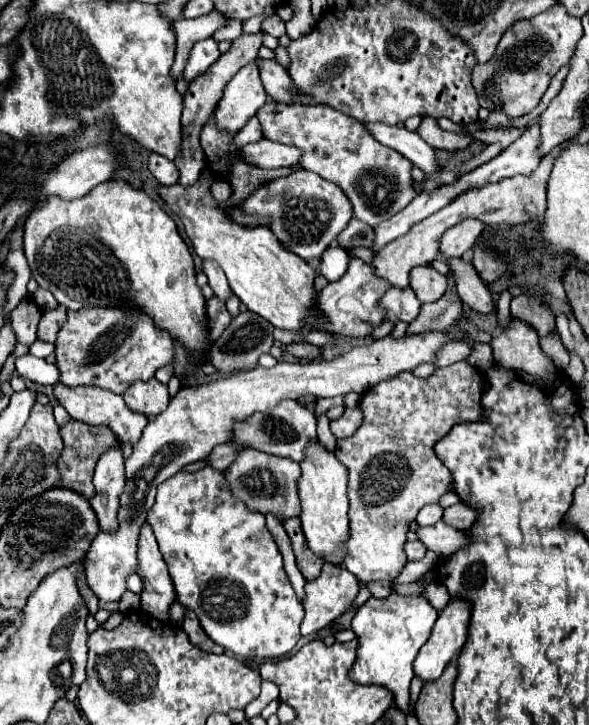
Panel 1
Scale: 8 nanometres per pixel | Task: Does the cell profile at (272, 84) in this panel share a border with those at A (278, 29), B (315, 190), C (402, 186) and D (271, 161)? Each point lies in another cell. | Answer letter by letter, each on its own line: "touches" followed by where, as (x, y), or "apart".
A: apart
B: apart
C: touches (290, 103)
D: apart

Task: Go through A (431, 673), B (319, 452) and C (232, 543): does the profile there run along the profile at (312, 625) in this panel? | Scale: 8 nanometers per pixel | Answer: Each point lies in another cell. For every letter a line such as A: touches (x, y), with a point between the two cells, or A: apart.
A: apart
B: touches (334, 564)
C: touches (302, 620)

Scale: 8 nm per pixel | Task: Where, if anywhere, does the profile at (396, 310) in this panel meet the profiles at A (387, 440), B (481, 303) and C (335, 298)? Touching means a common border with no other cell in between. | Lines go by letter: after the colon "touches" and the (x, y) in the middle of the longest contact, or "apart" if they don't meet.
A: apart
B: apart
C: touches (381, 303)

